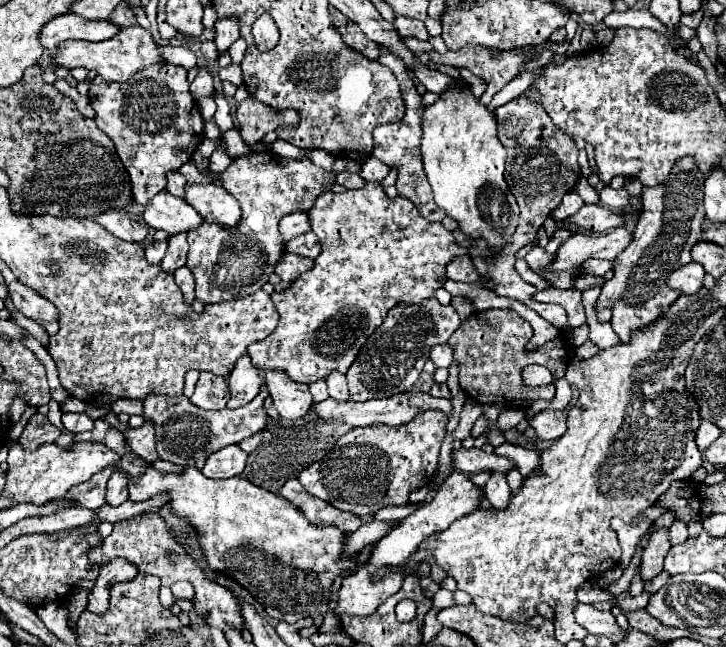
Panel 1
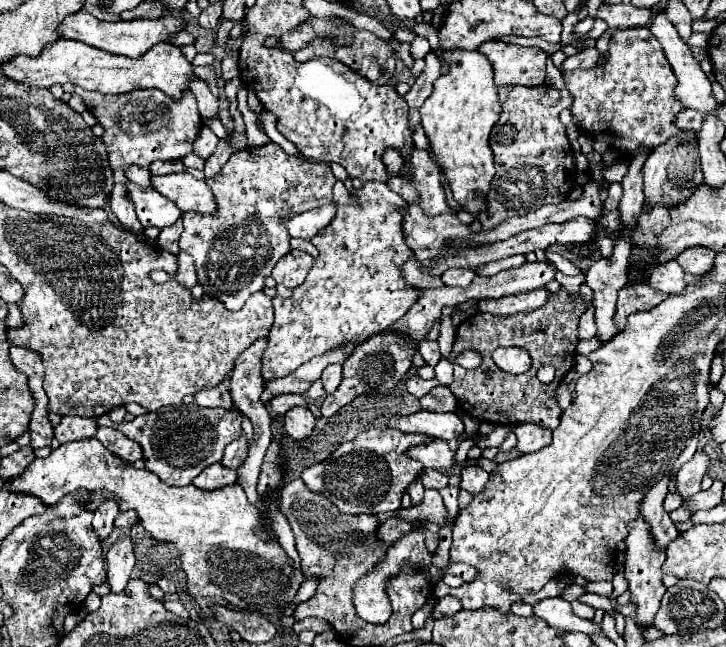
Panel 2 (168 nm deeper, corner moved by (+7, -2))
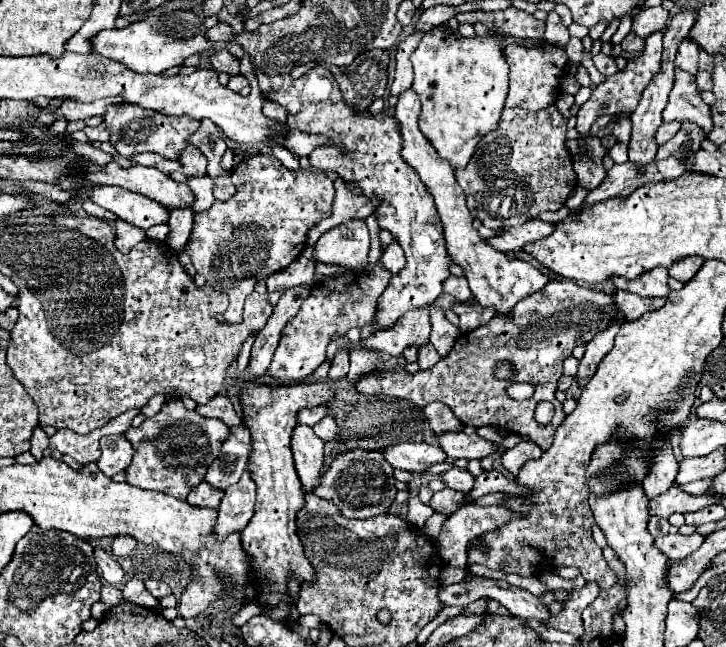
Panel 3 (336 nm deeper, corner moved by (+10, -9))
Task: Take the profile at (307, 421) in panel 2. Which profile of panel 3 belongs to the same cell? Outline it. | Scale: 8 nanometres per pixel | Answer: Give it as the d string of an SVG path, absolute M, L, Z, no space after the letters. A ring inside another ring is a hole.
M298 424L292 432L292 454L302 488L306 492L312 492L312 488L320 482L320 470L324 464L324 442L310 426Z

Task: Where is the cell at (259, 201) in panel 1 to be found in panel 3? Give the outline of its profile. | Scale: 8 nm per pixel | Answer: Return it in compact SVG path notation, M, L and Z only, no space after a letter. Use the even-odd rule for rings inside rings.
M272 154L244 158L230 170L230 178L234 180L236 194L226 202L216 200L210 210L194 212L194 226L184 252L190 256L196 274L204 276L206 284L212 286L216 292L228 296L230 304L224 312L224 318L228 324L236 324L242 320L244 300L254 292L256 282L294 262L306 246L308 228L332 214L330 208L334 200L334 182L318 170L288 170Z

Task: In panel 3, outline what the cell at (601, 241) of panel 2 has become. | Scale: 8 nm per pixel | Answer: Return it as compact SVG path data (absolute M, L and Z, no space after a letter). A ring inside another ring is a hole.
M652 268L644 272L642 276L628 280L622 276L612 276L612 282L618 290L626 290L638 296L646 298L668 298L670 296L670 286L668 286L668 270L666 268Z

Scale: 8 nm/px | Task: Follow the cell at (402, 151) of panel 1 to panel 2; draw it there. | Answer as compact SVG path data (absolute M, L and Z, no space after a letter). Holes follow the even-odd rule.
M415 149L409 157L409 163L413 165L413 173L409 177L391 177L387 185L407 203L419 201L427 215L451 211L445 203L443 187L439 187L439 169L429 159L427 151Z

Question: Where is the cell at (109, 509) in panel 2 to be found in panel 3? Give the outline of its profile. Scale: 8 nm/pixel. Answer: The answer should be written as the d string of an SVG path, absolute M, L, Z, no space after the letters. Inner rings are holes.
M102 546L94 548L94 558L96 558L96 564L100 568L102 580L106 580L112 586L120 586L122 584L122 576L124 576L120 564L106 550L102 550Z

